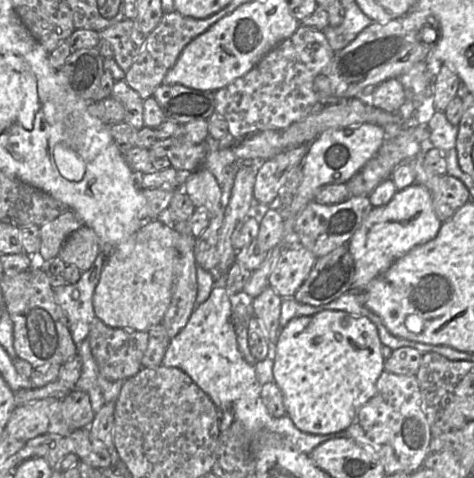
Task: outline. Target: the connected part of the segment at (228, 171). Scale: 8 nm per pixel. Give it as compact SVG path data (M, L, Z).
M210 135L205 139L208 152L204 162L206 167L216 178L221 189L221 203L223 211L229 202L231 191L238 169L243 165L244 160L238 159L230 148L219 148L219 140Z

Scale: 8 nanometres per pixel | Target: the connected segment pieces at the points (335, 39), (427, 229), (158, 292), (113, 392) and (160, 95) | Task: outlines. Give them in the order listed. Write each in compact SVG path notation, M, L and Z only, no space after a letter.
M356 2L345 8L343 22L337 27L327 26L322 32L336 53L351 43L373 21L367 17Z
M418 183L397 191L386 205L373 207L347 243L354 261L352 291L363 291L373 279L386 272L393 263L410 250L435 238L441 225L442 222L437 217L433 208L430 191Z
M155 219L143 225L138 231L121 241L107 256L106 262L102 268L100 280L93 295L94 313L104 324L112 328L122 328L126 330L148 331L152 326L158 325L170 306L173 287L175 284L175 259L177 257L177 232L172 224L166 219Z
M88 337L78 347L78 355L82 369L75 388L89 395L92 409L97 413L107 403L117 401L125 380L109 381L101 375L92 356Z
M161 84L153 94L166 121L180 125L208 119L215 111L214 92L197 90L181 84Z

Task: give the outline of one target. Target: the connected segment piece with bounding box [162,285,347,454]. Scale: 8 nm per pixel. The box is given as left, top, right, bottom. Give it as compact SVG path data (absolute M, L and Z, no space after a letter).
M214 286L207 300L196 306L187 324L170 341L162 361L162 366L179 368L185 372L205 392L220 411L220 420L228 413L233 422L240 422L251 441L260 431L269 431L281 436L289 447L295 451L310 454L312 450L325 441L347 437L346 430L326 435L314 435L300 431L289 416L275 418L269 414L262 398L261 386L257 380L255 366L246 362L238 349L235 326L231 321L233 296L222 286Z

